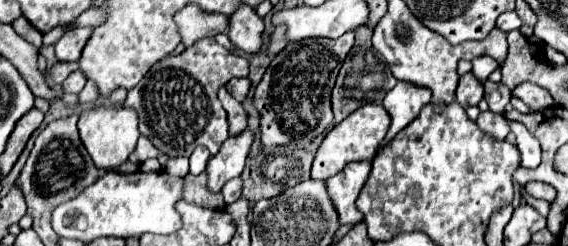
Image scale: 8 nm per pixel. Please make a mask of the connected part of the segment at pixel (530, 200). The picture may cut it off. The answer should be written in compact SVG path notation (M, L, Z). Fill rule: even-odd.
M520 188L520 193L522 197L526 200L528 204L533 206L535 209L539 211L539 213L547 218L549 210L550 210L550 203L545 200L535 199L533 197L529 197L529 195L525 192L524 188Z

